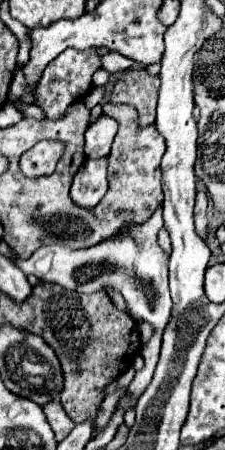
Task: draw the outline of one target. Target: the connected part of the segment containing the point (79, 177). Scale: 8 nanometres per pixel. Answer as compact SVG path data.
M108 155L100 159L86 159L84 165L74 175L74 181L70 187L72 201L88 209L96 205L108 189L106 173L108 173Z

